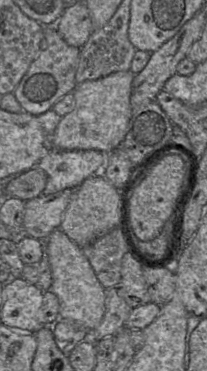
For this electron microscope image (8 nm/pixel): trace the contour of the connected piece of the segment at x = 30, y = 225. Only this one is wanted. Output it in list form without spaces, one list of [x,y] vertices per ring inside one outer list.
[[[75,189],[43,195],[25,201],[23,228],[28,237],[46,240],[60,227]]]

